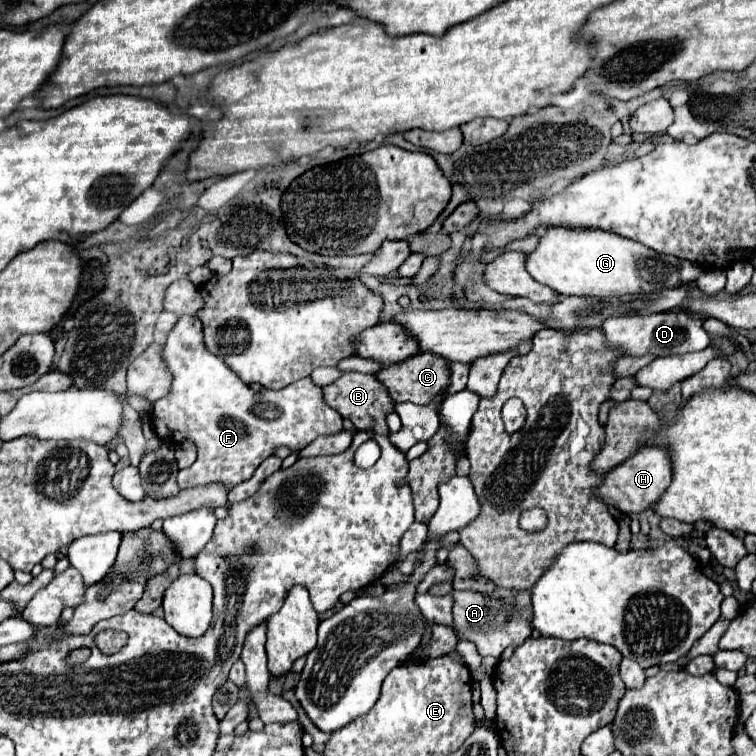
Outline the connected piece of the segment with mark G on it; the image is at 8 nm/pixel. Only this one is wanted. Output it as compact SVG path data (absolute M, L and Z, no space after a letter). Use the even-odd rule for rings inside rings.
M546 227L536 249L526 255L526 269L540 285L546 285L560 295L600 299L654 293L662 283L676 287L680 283L692 283L704 273L698 263L676 261L672 255L660 255L642 243L624 239L622 235L568 227Z

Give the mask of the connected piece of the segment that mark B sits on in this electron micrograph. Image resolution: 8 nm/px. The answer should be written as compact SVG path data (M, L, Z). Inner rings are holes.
M346 371L338 381L324 387L324 399L334 407L344 419L350 419L358 431L372 431L378 435L388 435L386 413L394 411L394 401L388 395L388 389L376 379L376 375L364 375L358 371Z

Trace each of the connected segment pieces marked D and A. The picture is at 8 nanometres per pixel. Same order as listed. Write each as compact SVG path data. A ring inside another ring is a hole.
M654 313L654 315L634 315L634 317L610 317L602 323L606 339L610 345L626 349L626 355L676 355L688 351L702 351L710 345L708 333L702 329L700 319L692 319L686 313Z
M496 589L494 593L478 593L478 591L454 591L454 629L460 639L472 641L478 647L478 653L482 657L490 655L494 659L500 659L506 647L510 645L522 645L530 635L530 589L518 591L518 589Z

